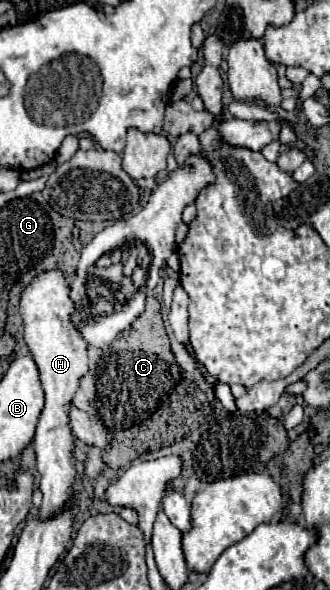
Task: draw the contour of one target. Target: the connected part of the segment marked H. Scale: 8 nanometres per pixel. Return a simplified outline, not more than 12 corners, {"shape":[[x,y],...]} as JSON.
{"shape":[[44,271],[18,313],[46,407],[34,453],[40,519],[78,477],[70,409],[88,373],[68,275]]}

